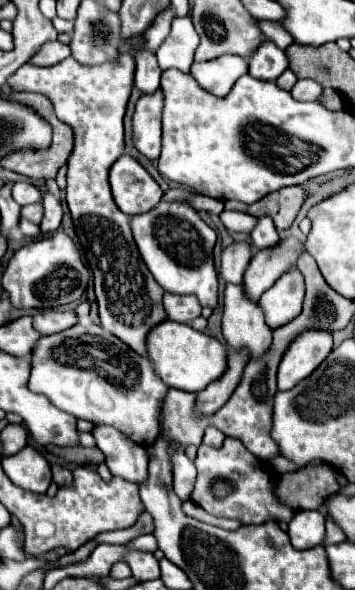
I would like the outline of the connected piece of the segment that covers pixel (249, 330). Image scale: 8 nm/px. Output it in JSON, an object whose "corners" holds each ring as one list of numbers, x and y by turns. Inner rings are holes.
{"corners":[[241,285,225,287,223,337,229,349,247,349,249,361,261,359,273,341,273,333,263,321,263,313,255,301,249,301]]}

